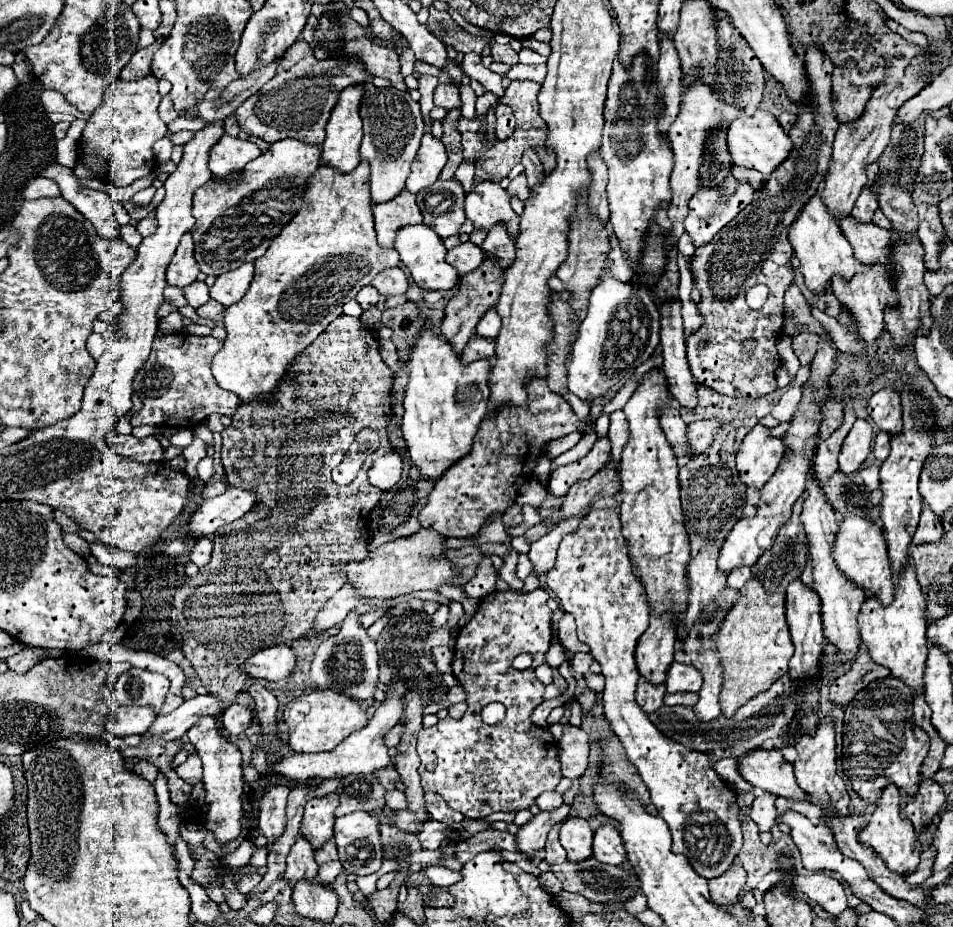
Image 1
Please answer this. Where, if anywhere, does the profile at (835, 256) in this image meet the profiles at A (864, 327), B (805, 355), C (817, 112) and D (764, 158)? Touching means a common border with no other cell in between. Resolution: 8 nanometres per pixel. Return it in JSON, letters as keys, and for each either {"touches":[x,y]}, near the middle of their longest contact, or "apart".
{"A":{"touches":[843,279]},"B":"apart","C":{"touches":[795,220]},"D":"apart"}

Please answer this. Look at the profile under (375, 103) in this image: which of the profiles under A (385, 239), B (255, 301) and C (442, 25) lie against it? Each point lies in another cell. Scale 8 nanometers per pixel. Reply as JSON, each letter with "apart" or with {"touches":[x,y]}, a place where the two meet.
{"A":{"touches":[389,200]},"B":{"touches":[368,178]},"C":"apart"}

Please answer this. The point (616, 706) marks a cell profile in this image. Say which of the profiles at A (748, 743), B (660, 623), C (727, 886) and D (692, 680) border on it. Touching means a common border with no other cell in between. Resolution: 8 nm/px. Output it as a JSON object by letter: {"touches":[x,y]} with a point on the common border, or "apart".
{"A":{"touches":[678,742]},"B":{"touches":[637,642]},"C":{"touches":[722,873]},"D":"apart"}

